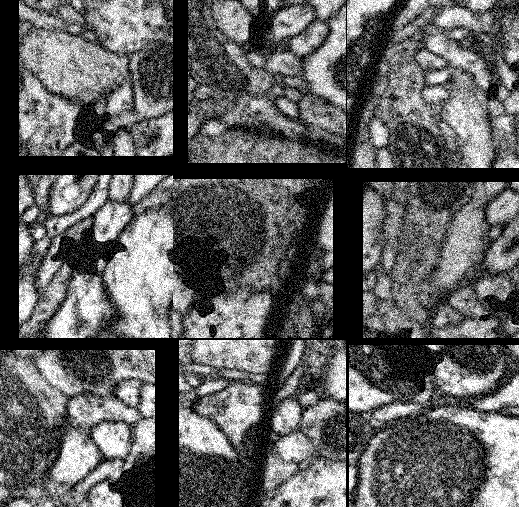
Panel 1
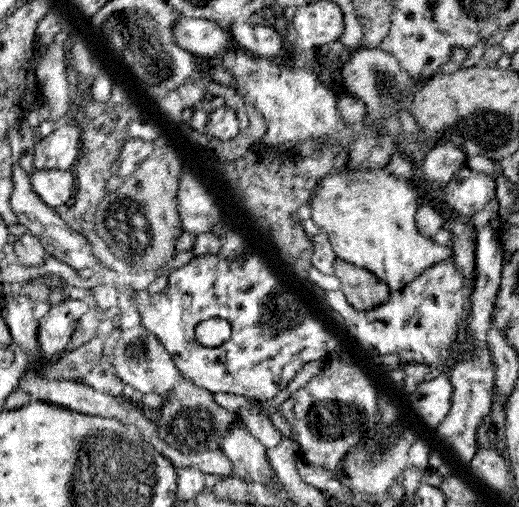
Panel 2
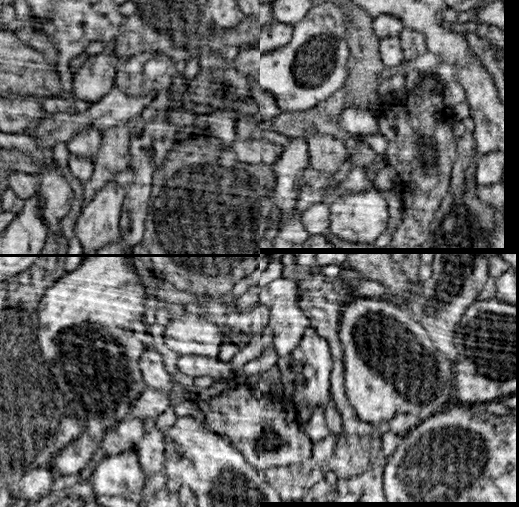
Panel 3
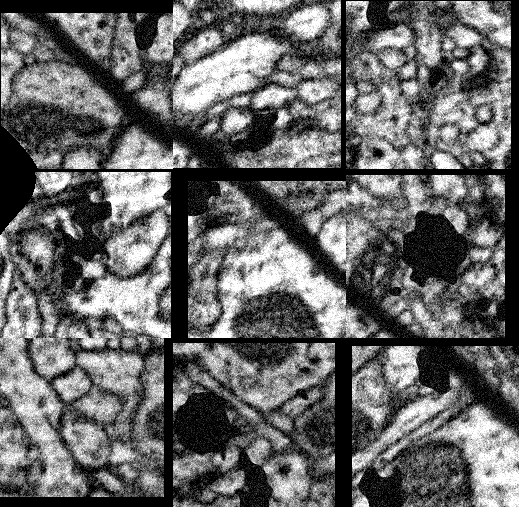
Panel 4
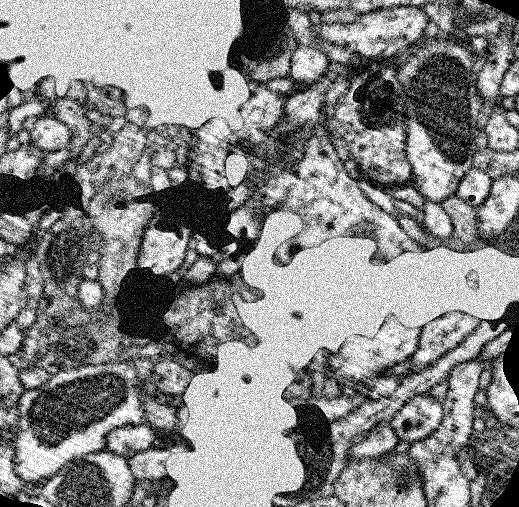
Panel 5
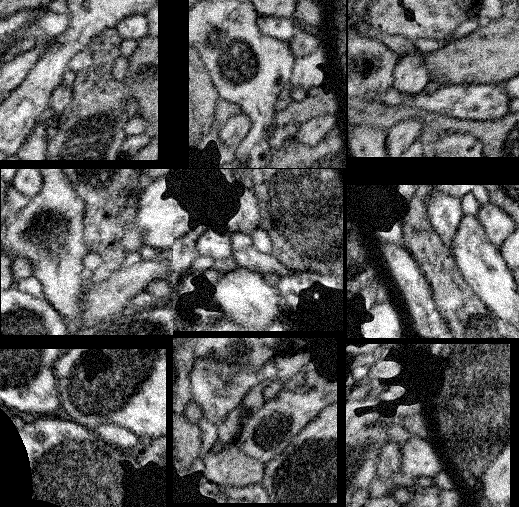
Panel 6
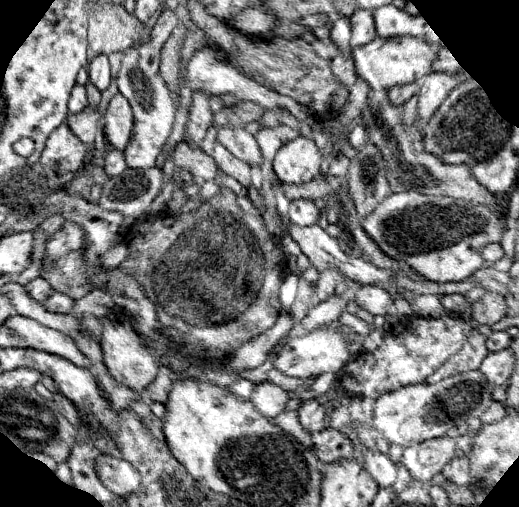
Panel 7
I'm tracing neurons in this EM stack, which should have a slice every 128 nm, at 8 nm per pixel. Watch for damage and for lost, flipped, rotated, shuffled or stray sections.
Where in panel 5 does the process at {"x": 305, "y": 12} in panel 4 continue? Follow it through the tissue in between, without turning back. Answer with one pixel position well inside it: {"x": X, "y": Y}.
{"x": 129, "y": 440}

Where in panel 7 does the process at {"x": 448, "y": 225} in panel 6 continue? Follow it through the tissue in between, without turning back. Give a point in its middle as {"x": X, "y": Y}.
{"x": 18, "y": 332}

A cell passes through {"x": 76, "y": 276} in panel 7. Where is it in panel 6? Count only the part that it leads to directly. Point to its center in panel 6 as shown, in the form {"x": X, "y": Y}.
{"x": 474, "y": 397}

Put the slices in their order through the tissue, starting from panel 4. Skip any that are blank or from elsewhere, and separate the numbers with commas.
4, 2, 5, 1, 6, 3, 7

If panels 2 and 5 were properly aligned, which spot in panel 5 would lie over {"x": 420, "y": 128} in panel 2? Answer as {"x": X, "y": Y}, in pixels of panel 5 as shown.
{"x": 351, "y": 450}

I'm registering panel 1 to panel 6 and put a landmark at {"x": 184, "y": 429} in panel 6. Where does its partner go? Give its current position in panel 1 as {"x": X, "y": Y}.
{"x": 325, "y": 419}

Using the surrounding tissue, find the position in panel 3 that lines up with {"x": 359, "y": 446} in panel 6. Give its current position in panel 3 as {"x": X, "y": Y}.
{"x": 171, "y": 461}

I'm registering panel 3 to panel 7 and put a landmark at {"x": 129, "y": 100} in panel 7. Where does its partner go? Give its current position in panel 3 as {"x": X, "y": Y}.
{"x": 296, "y": 49}

